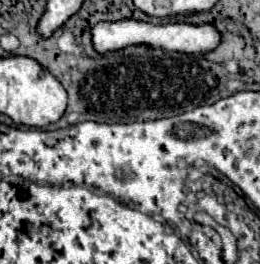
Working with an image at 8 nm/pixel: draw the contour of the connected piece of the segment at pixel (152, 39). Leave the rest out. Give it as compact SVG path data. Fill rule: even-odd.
M119 20L119 22L99 22L91 28L93 34L93 44L97 52L109 52L109 50L119 50L125 46L135 46L135 44L145 44L157 50L167 50L167 52L209 52L219 44L219 32L215 30L213 24L149 24L149 22L137 22L137 20Z

